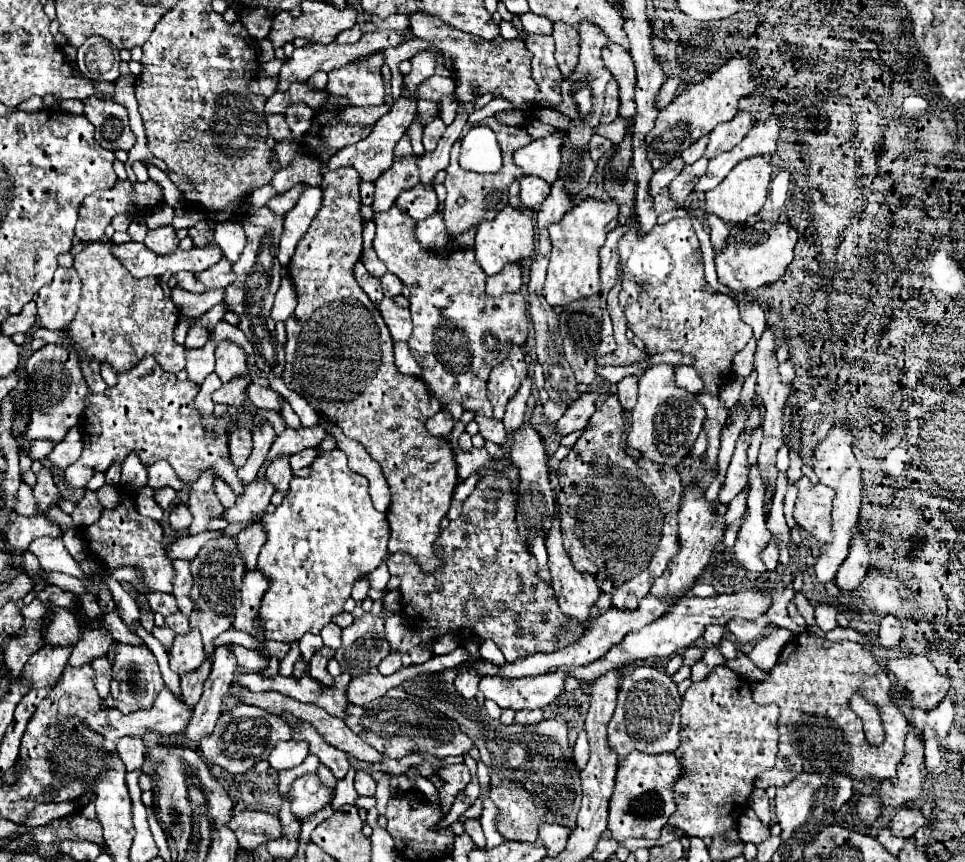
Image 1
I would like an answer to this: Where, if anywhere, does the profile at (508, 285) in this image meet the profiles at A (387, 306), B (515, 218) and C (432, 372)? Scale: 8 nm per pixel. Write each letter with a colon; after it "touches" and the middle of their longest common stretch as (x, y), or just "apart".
A: apart
B: touches (503, 267)
C: touches (487, 293)

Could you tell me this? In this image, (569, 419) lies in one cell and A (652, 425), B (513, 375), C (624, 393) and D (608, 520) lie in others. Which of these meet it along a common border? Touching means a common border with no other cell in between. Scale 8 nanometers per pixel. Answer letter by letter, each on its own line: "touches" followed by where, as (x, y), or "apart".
A: apart
B: apart
C: apart
D: touches (592, 412)

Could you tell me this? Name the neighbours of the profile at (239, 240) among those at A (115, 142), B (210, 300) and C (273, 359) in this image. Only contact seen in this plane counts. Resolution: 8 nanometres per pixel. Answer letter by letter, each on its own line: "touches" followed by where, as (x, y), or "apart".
A: apart
B: apart
C: touches (245, 240)

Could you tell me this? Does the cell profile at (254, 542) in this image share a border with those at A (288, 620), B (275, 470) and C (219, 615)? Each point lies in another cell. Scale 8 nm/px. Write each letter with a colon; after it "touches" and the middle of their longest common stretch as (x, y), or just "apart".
A: touches (262, 544)
B: apart
C: touches (239, 555)

